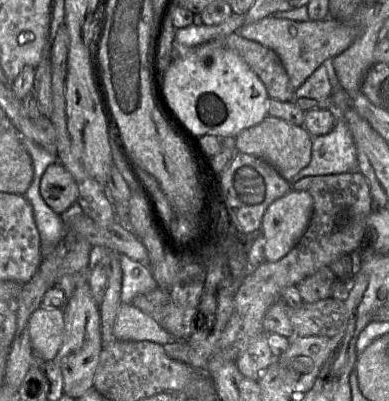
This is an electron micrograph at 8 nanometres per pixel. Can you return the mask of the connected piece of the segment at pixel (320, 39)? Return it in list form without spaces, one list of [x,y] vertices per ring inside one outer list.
[[[268,16],[254,23],[244,24],[235,32],[272,49],[279,56],[296,91],[325,60],[332,59],[350,47],[360,35],[360,28],[354,21],[338,21],[331,17],[304,22]]]

